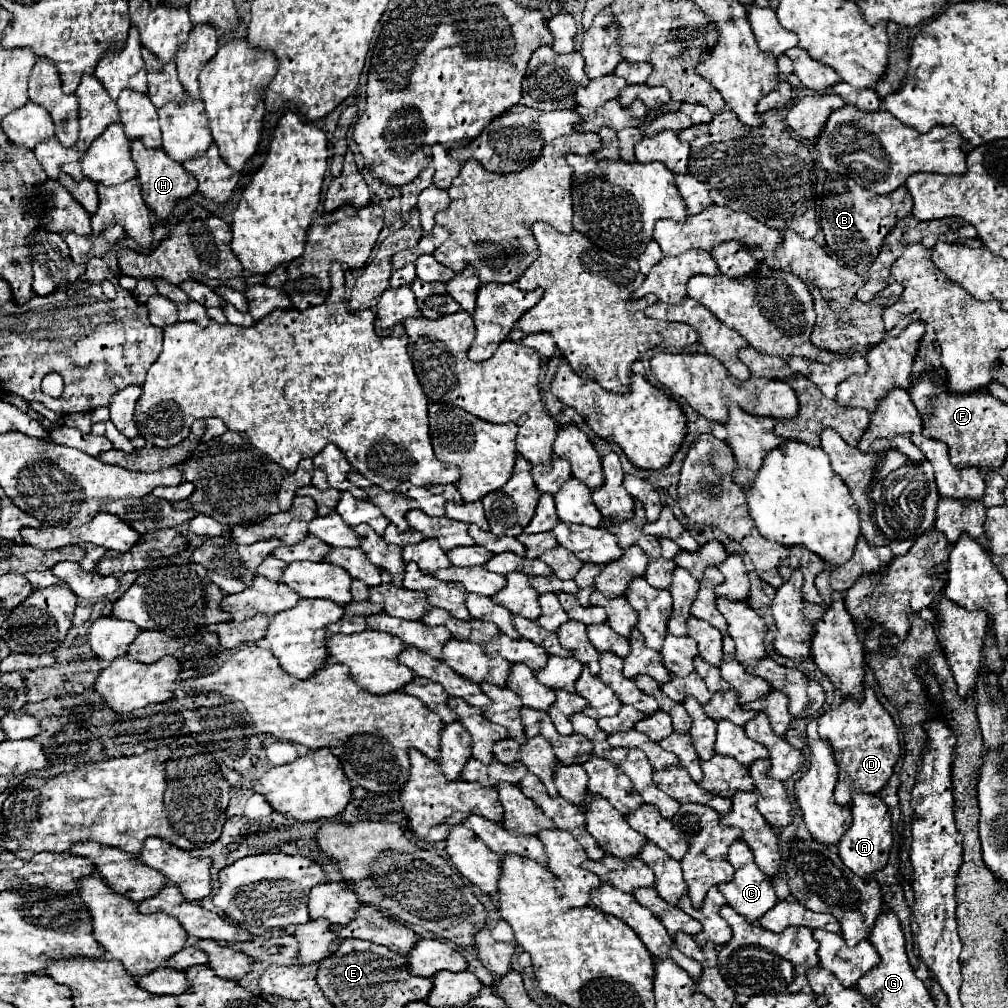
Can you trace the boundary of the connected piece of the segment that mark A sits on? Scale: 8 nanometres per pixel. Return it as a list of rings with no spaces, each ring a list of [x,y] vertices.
[[[852,794],[852,816],[854,822],[844,838],[838,842],[838,852],[842,862],[856,874],[856,876],[870,876],[882,870],[888,864],[890,848],[892,848],[892,822],[888,806],[874,794]]]

